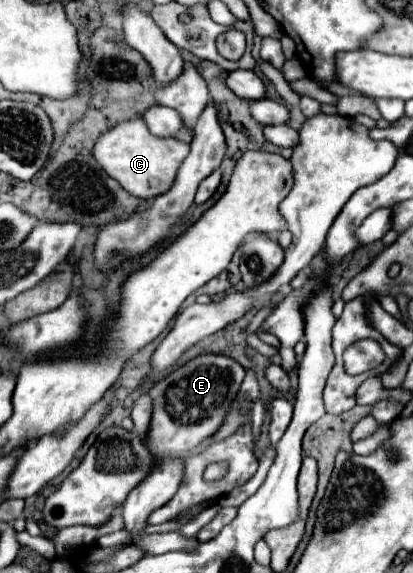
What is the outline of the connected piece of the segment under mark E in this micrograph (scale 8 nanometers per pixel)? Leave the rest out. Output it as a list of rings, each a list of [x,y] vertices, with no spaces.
[[[200,355],[186,365],[172,371],[166,379],[156,383],[148,393],[154,401],[154,413],[150,421],[150,429],[146,435],[148,449],[158,455],[158,463],[154,471],[128,495],[122,505],[124,529],[134,535],[128,545],[140,547],[146,555],[160,555],[166,551],[192,551],[198,541],[194,537],[186,539],[182,533],[144,533],[146,521],[152,511],[166,504],[178,491],[182,481],[182,459],[188,453],[198,453],[200,447],[212,437],[224,421],[224,415],[234,401],[240,383],[244,379],[244,369],[232,357],[224,355]]]

